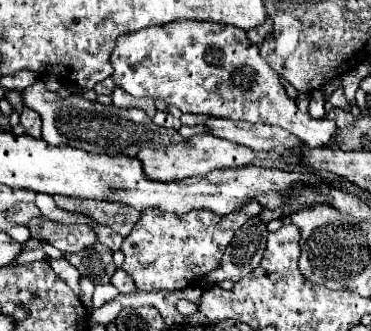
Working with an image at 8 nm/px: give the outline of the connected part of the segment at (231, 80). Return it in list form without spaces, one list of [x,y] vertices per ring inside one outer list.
[[[194,20],[150,26],[118,36],[110,62],[116,86],[140,98],[164,98],[166,104],[182,112],[280,126],[310,148],[326,146],[336,128],[332,120],[314,120],[310,114],[298,110],[296,102],[284,92],[278,72],[264,62],[258,46],[236,26]]]

